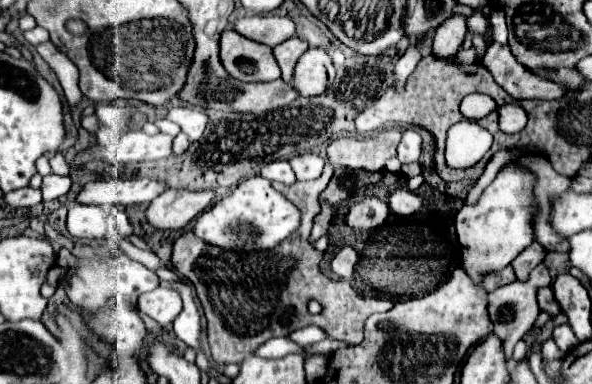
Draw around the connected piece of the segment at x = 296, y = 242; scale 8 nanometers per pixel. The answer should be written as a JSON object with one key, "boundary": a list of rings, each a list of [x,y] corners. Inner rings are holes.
{"boundary":[[[327,164],[323,174],[309,182],[295,182],[293,186],[283,186],[273,182],[281,194],[287,196],[301,212],[299,234],[289,236],[281,246],[273,250],[257,250],[249,254],[239,254],[233,250],[217,250],[201,242],[191,230],[183,232],[173,244],[173,266],[179,274],[189,278],[197,290],[203,304],[205,318],[209,322],[207,336],[217,364],[241,364],[241,360],[253,354],[263,342],[275,336],[289,336],[293,330],[317,324],[327,336],[337,338],[345,344],[359,344],[363,340],[365,320],[383,310],[391,310],[393,302],[383,298],[363,298],[349,282],[331,280],[319,270],[323,254],[309,244],[313,216],[319,212],[319,194],[327,188],[333,176],[333,166]],[[255,276],[255,278],[247,278]],[[317,300],[323,312],[311,316],[307,312],[307,302]]]}

